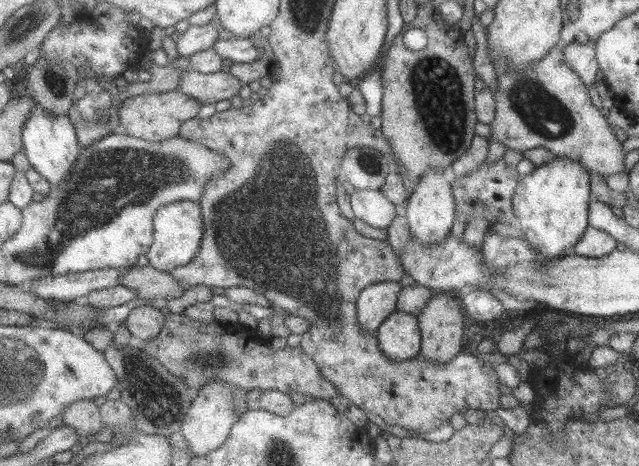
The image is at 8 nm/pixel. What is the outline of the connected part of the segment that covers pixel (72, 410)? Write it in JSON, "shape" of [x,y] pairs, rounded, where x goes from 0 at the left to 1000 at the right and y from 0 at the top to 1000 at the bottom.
{"shape":[[[128,856],[122,865],[113,865],[110,873],[100,878],[95,897],[99,910],[116,916],[122,925],[122,933],[141,938],[141,944],[150,942],[150,929],[166,916],[163,901],[160,901],[158,873],[153,873],[141,856]]]}

